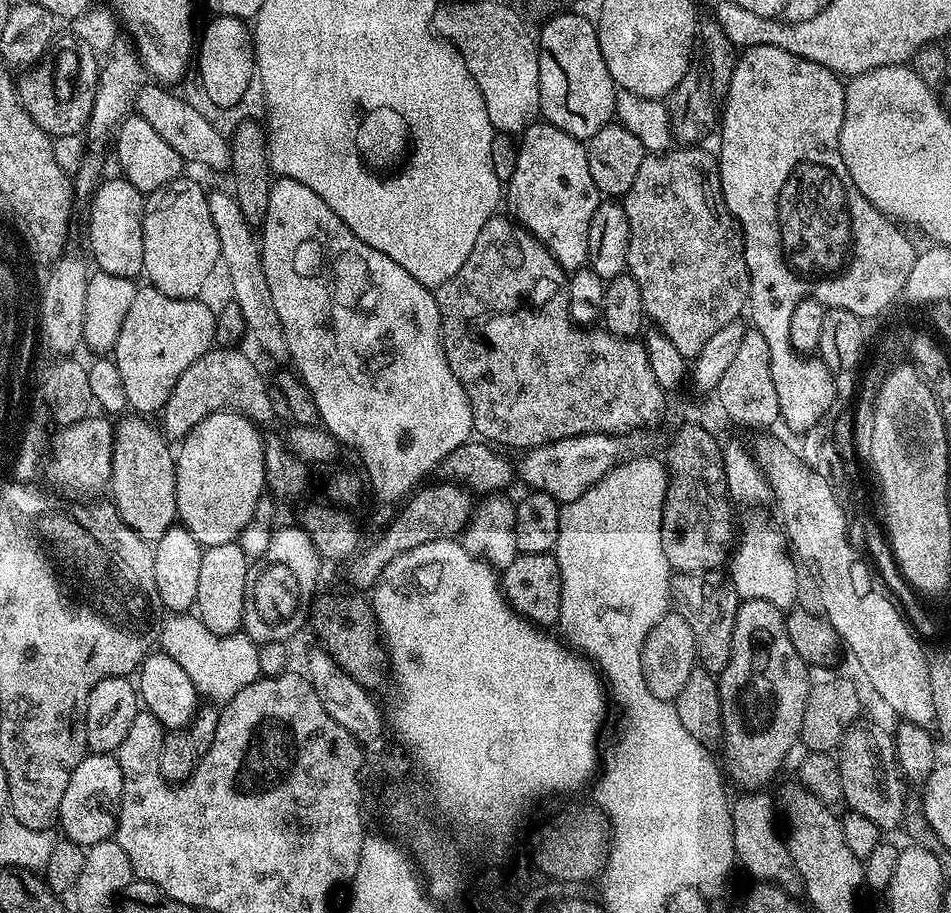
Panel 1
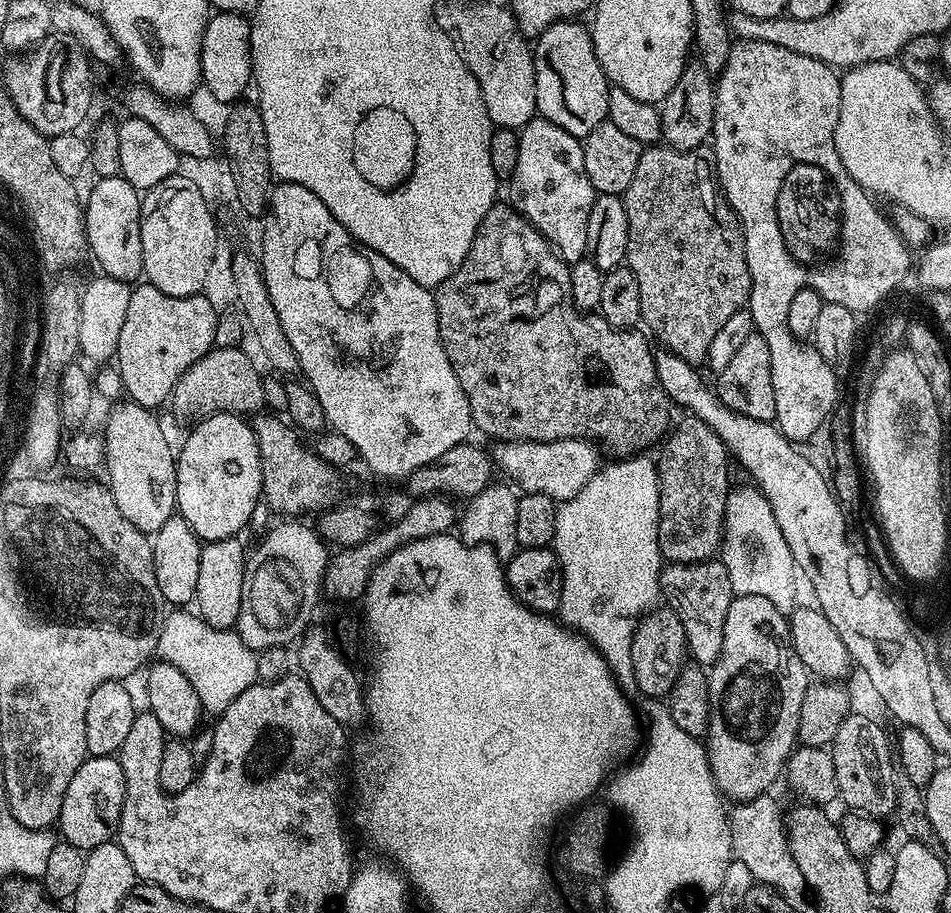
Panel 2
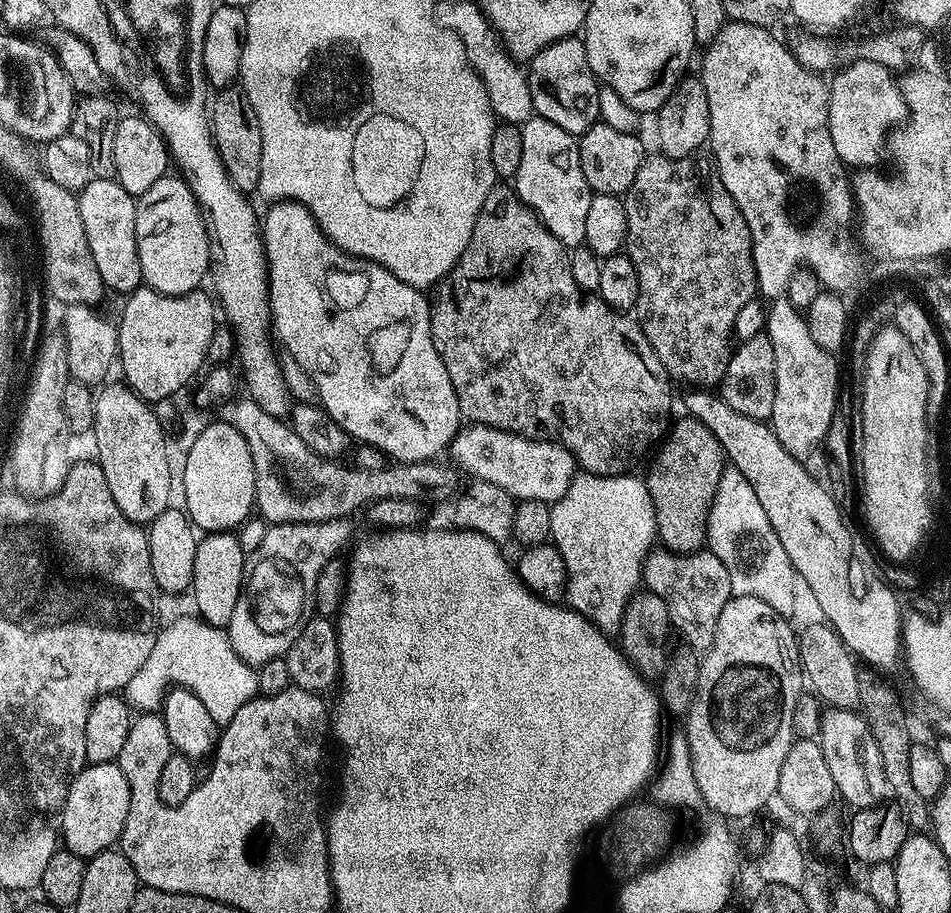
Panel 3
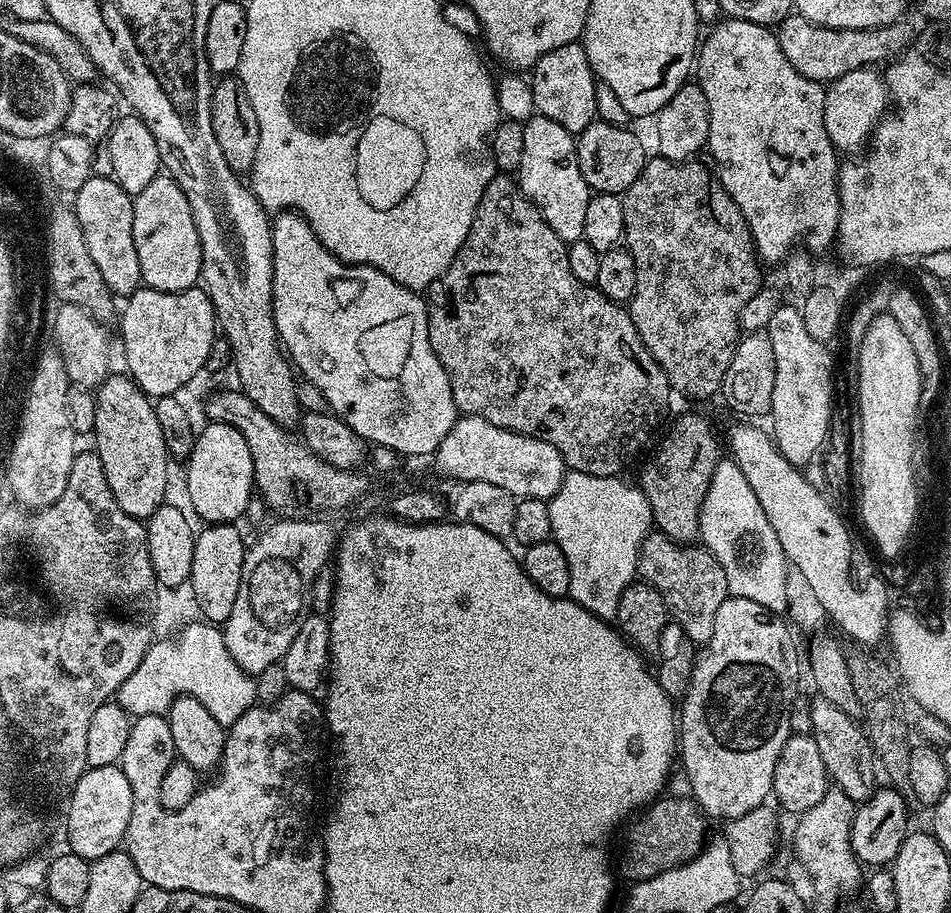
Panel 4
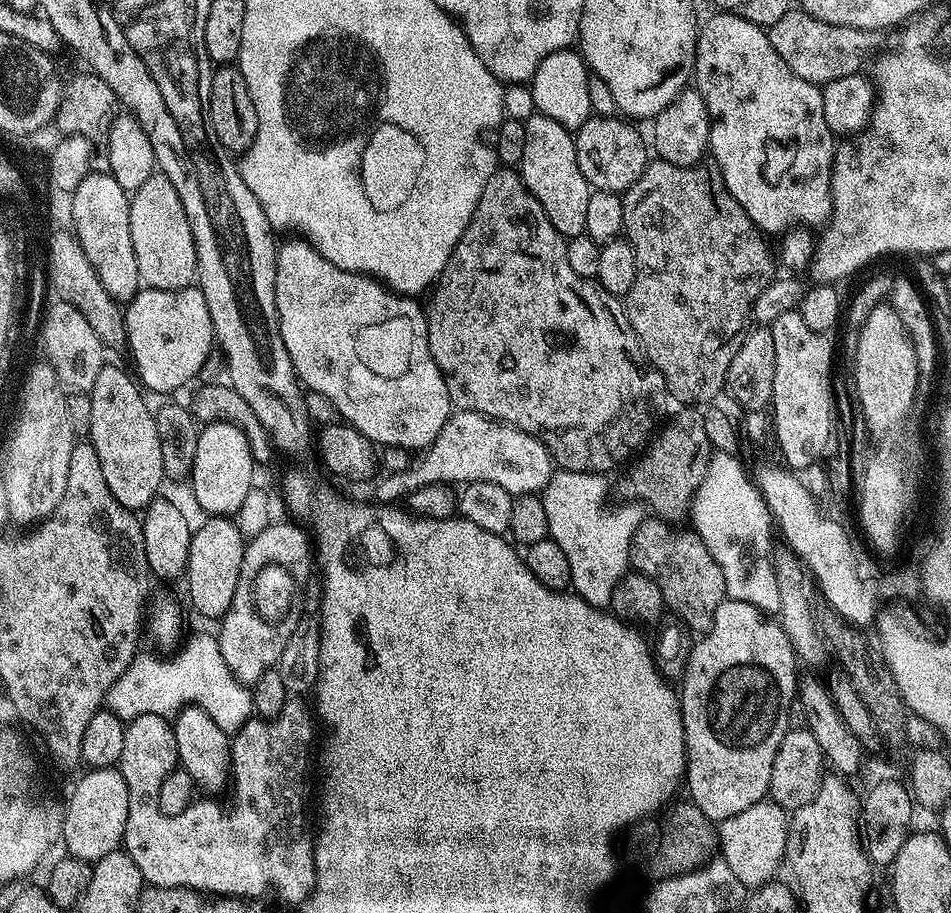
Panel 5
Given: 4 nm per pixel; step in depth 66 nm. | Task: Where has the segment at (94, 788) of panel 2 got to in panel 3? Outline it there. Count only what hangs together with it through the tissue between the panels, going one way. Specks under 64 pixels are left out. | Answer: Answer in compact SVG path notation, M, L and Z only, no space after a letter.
M119 763L88 764L70 782L66 802L58 813L63 847L85 858L109 851L120 843L122 826L126 826L126 810L130 810L130 786Z

